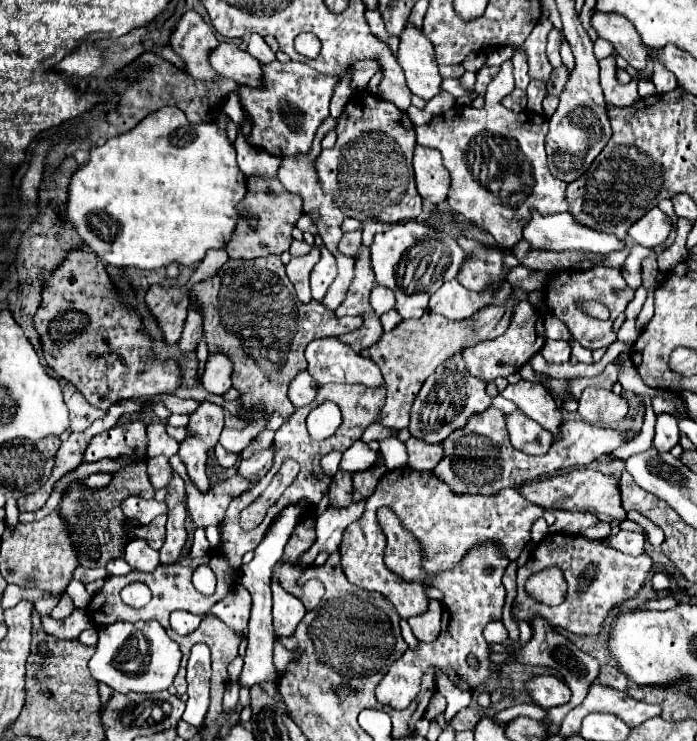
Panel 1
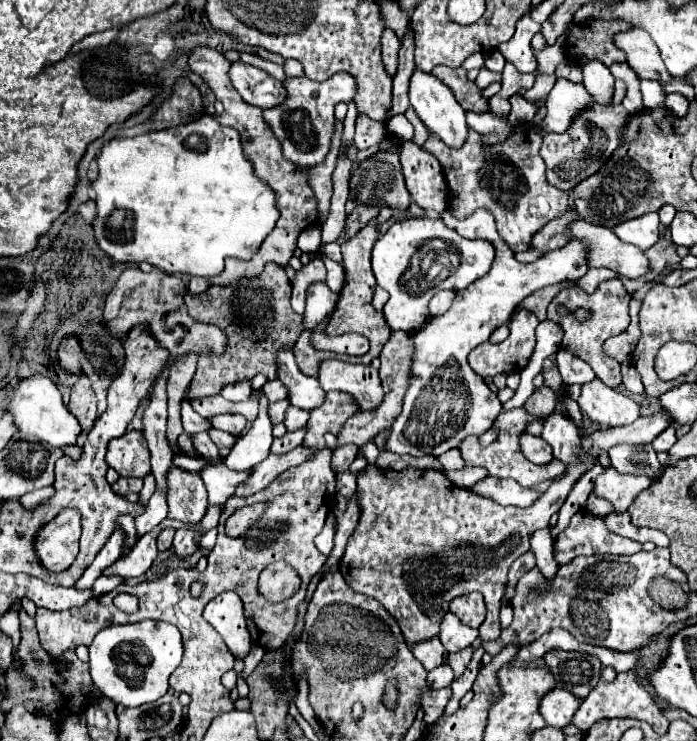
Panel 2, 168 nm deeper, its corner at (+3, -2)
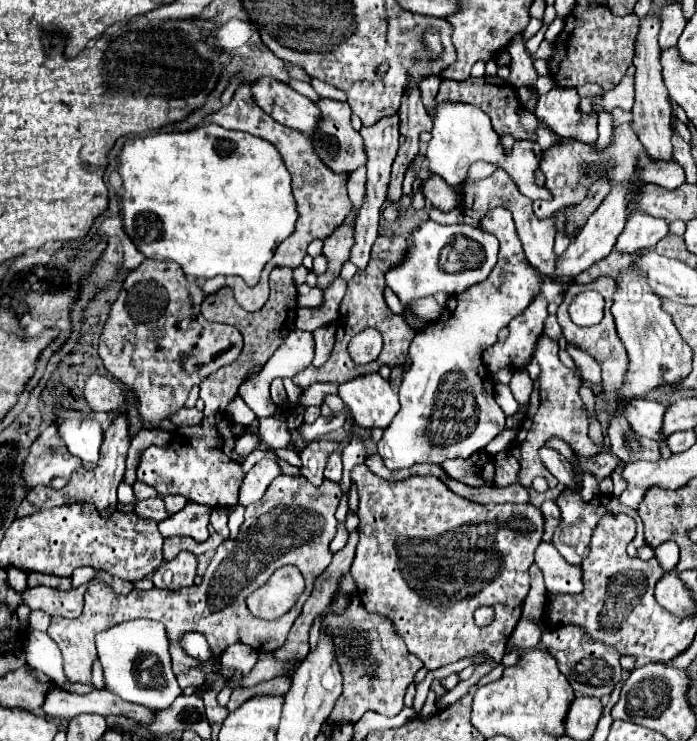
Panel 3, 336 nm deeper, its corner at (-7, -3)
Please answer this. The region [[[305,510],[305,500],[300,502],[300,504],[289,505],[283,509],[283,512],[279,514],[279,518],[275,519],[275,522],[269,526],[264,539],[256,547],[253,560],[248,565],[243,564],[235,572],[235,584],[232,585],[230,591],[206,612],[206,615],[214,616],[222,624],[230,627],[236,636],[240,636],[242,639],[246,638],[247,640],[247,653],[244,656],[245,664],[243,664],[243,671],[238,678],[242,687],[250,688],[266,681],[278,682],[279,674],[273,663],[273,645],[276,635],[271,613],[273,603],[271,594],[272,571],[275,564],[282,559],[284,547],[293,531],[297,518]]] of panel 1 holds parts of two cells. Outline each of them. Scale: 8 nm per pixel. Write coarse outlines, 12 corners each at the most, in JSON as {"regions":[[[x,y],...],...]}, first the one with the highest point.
{"regions":[[[306,501],[289,505],[234,574],[252,598],[242,687],[278,682],[272,571]],[[235,583],[207,610],[240,638],[248,637],[252,598]]]}

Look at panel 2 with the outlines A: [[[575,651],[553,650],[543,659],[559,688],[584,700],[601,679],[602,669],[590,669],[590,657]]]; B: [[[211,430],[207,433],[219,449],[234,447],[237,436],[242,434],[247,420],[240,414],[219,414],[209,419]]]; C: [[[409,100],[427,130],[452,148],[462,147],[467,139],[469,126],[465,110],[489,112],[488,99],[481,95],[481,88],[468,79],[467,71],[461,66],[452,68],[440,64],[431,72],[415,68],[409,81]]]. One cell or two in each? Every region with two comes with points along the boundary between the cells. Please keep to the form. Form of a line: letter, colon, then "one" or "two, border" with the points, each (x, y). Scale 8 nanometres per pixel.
A: one
B: two, border (211, 428), (227, 430), (236, 436)
C: two, border (430, 72), (451, 91), (455, 99), (465, 109)

